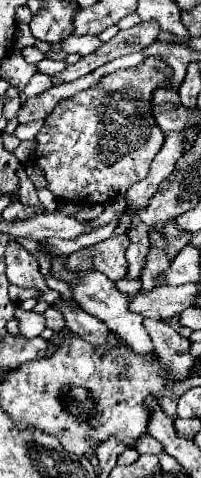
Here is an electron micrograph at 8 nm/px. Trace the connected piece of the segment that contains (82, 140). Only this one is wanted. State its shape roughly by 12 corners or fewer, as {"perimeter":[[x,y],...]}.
{"perimeter":[[147,57],[59,101],[35,161],[65,203],[147,177],[165,135]]}

